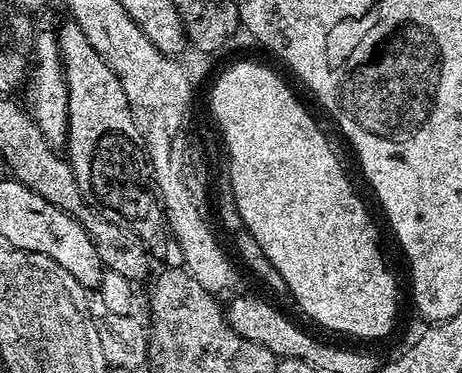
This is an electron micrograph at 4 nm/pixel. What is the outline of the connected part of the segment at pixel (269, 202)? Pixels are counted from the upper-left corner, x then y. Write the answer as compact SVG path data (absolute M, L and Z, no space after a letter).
M236 62L228 66L216 78L212 86L212 95L208 98L208 106L212 109L212 118L220 125L220 134L224 137L224 146L228 149L228 182L232 185L230 197L235 202L242 216L245 228L258 240L258 248L278 268L282 280L286 280L286 288L290 298L300 305L300 310L308 318L313 318L320 326L328 330L337 330L340 334L353 334L356 338L384 338L392 330L396 322L396 278L388 271L384 263L384 254L380 251L380 242L376 239L376 226L368 215L362 199L356 195L344 166L338 155L332 151L326 135L320 131L320 126L308 115L308 110L296 99L296 94L271 70L260 62Z

